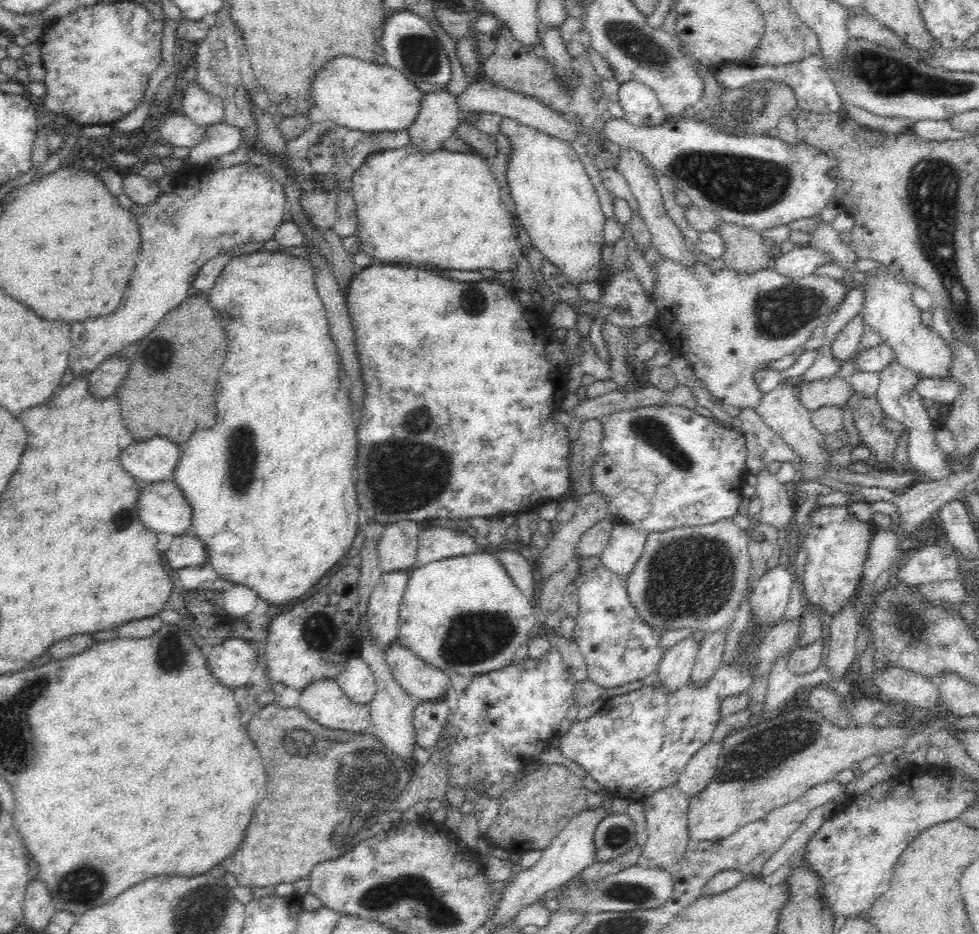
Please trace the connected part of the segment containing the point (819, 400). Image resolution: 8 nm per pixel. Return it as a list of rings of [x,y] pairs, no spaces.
[[[836,374],[798,386],[799,402],[810,412],[822,406],[845,408],[854,394],[850,380]]]

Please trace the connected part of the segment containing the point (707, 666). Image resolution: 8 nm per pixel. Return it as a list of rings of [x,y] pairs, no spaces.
[[[714,631],[708,636],[702,636],[696,656],[690,681],[703,683],[717,671],[722,663],[722,652],[726,646],[726,632]]]

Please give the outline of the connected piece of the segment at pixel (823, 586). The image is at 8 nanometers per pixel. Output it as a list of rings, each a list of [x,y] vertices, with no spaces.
[[[846,505],[820,506],[812,509],[808,517],[812,517],[812,526],[803,542],[806,562],[800,585],[802,600],[808,609],[817,606],[825,614],[834,617],[860,590],[862,570],[869,556],[870,540],[876,532],[876,524],[860,521],[848,513]]]

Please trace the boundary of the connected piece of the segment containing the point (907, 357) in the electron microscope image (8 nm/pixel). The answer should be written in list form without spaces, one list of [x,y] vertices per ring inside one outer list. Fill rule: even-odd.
[[[871,271],[871,279],[867,284],[854,284],[860,286],[866,292],[866,299],[861,308],[861,315],[870,327],[882,338],[894,351],[895,360],[905,369],[911,370],[918,378],[951,378],[953,348],[935,332],[930,326],[924,326],[921,319],[921,311],[914,305],[911,287],[901,284],[890,275],[883,272]]]

